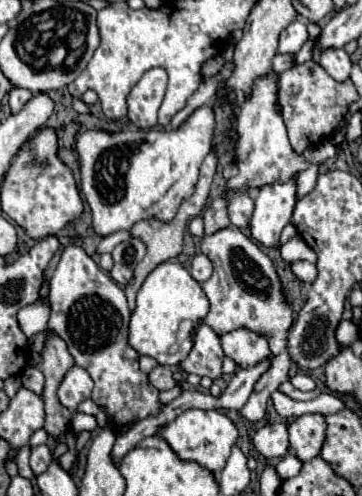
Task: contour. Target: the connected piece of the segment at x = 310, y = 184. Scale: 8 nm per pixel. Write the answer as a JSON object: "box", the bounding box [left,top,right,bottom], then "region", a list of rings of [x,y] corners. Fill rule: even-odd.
{"box":[297,165,319,197],"region":[[[311,165],[309,169],[305,169],[297,175],[297,197],[303,197],[305,193],[309,193],[315,187],[317,175],[319,175],[319,165]]]}

